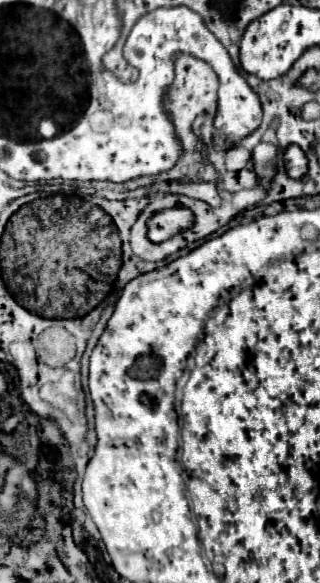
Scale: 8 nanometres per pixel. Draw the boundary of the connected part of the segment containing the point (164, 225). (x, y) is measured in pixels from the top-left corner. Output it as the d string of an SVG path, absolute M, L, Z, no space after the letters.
M170 207L154 213L146 221L148 239L152 243L162 243L190 227L194 227L194 213L188 207Z

